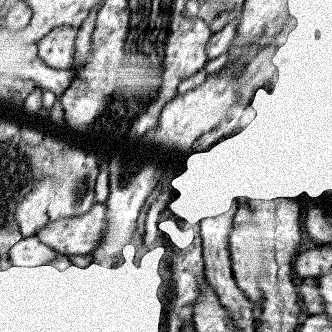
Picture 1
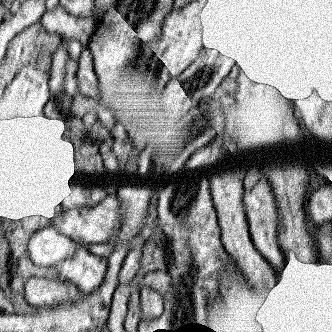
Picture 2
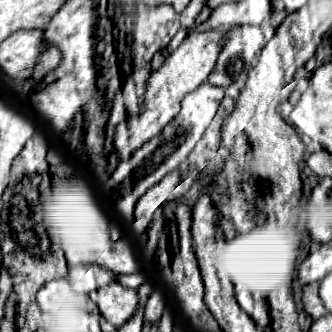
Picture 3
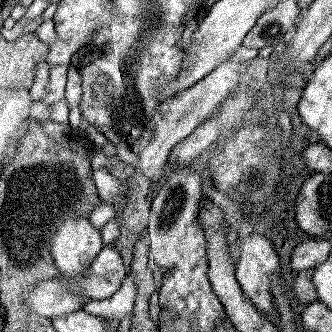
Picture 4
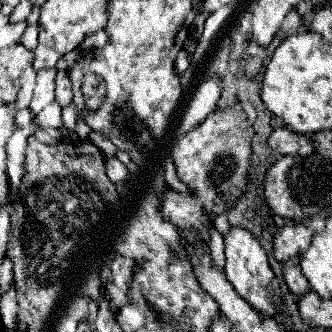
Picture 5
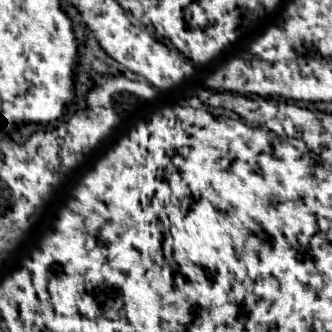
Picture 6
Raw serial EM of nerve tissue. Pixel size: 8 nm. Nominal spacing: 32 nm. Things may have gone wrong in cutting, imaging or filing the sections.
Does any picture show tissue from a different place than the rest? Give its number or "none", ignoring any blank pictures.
6

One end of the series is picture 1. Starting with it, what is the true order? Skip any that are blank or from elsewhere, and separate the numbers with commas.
1, 2, 3, 4, 5

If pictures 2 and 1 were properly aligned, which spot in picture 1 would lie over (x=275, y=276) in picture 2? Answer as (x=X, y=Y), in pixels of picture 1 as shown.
(x=252, y=309)

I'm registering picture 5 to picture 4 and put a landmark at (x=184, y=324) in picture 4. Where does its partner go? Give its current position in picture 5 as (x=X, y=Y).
(x=173, y=323)

